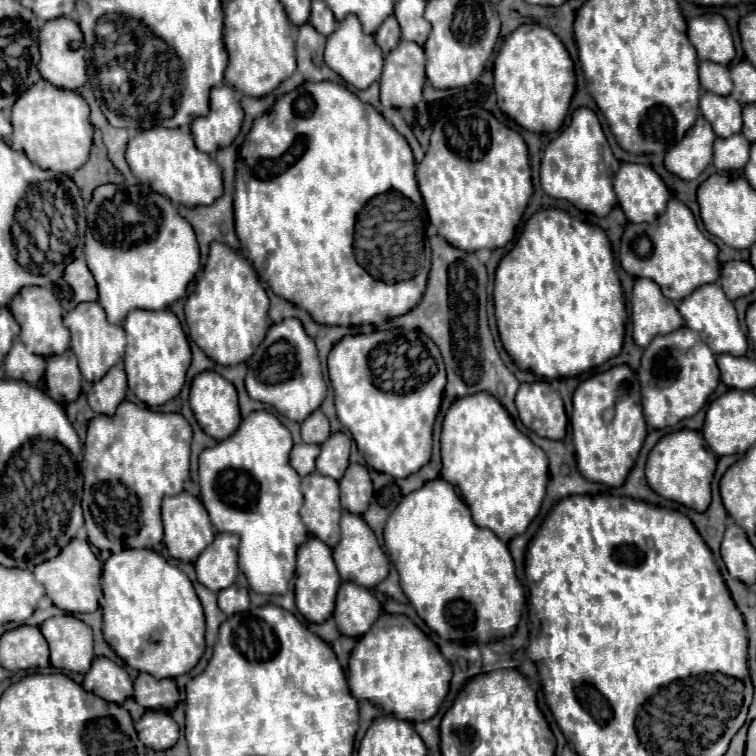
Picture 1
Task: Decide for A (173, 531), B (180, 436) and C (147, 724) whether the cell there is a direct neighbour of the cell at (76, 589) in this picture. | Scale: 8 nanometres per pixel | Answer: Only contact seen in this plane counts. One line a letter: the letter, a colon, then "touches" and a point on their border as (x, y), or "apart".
A: apart
B: touches (88, 541)
C: apart

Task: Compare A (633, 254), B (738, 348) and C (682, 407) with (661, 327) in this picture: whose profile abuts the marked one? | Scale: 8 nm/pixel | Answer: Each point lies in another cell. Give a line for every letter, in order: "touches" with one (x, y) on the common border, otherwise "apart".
A: touches (659, 287)
B: touches (680, 313)
C: touches (661, 334)

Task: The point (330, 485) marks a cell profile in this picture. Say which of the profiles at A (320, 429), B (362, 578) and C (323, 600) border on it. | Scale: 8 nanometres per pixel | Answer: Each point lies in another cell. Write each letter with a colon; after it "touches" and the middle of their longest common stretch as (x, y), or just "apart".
A: apart
B: touches (339, 529)
C: touches (321, 539)

